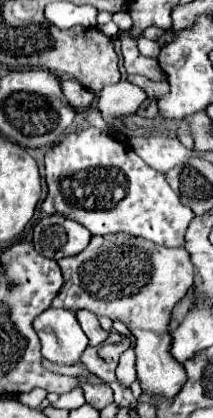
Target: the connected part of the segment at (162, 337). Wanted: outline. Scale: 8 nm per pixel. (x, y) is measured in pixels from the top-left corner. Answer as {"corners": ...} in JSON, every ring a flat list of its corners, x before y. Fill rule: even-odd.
{"corners":[[131,234,93,236,83,252,71,258,61,258,59,264,65,284,51,306,71,312,87,308,97,316,109,316,111,320,127,324,135,334,135,370,143,392,167,400,175,398,187,382,187,374,169,354,172,337,167,326,173,306,195,282,195,266,191,264,187,250,163,248]]}

